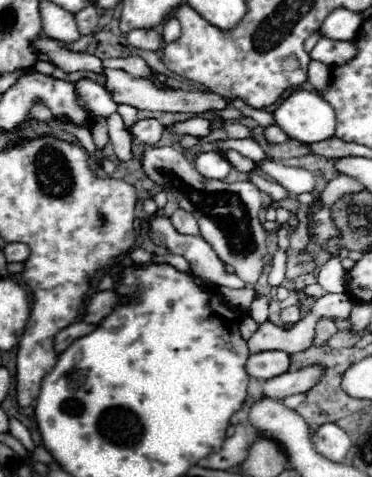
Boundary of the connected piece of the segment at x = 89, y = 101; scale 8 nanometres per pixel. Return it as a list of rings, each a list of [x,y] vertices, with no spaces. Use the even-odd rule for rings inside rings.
[[[79,80],[75,84],[77,88],[77,102],[89,110],[91,116],[111,116],[117,110],[117,104],[109,96],[109,92],[93,82],[93,80]]]

